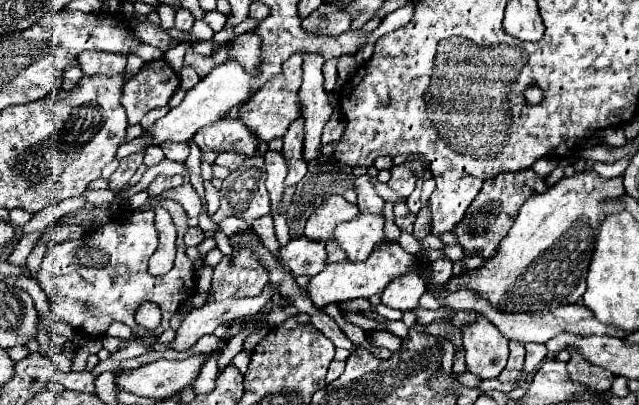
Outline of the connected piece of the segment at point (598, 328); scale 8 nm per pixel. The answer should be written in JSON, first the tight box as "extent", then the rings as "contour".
{"extent":[445,288,623,342],"contour":[[[461,288],[455,294],[447,296],[445,302],[449,308],[463,308],[463,310],[477,310],[479,314],[483,314],[487,320],[491,320],[499,332],[507,338],[507,340],[515,340],[515,342],[547,342],[549,338],[561,334],[561,332],[569,332],[569,334],[579,334],[579,336],[591,336],[591,334],[609,334],[609,336],[619,336],[623,338],[623,332],[615,332],[615,328],[607,328],[607,324],[599,324],[599,320],[595,320],[595,316],[591,316],[591,312],[587,312],[587,306],[581,304],[569,304],[569,306],[559,306],[555,310],[547,310],[547,312],[503,312],[493,308],[487,300],[475,296],[471,290]]]}

